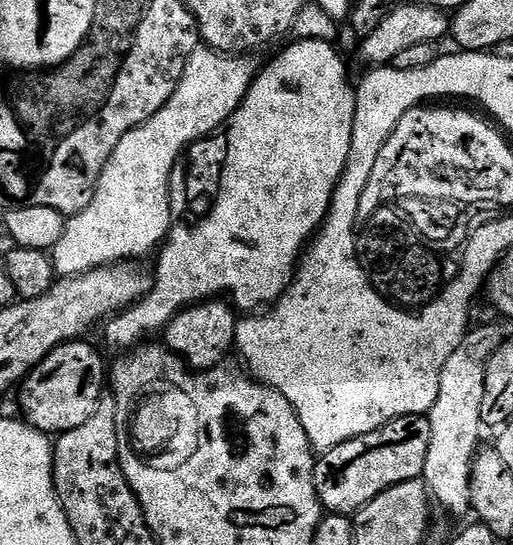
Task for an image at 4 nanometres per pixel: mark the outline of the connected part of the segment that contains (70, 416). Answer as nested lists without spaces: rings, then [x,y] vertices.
[[[84,339],[65,341],[63,345],[50,351],[50,355],[42,358],[40,364],[24,378],[22,388],[19,390],[20,409],[24,412],[21,414],[23,420],[33,425],[35,429],[41,429],[49,435],[69,433],[74,431],[74,427],[82,427],[82,423],[86,423],[86,419],[90,419],[90,415],[98,411],[98,403],[106,393],[106,365],[104,369],[104,361],[100,358],[99,351],[86,342]]]

